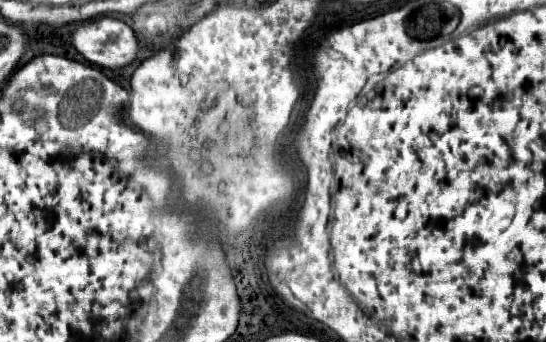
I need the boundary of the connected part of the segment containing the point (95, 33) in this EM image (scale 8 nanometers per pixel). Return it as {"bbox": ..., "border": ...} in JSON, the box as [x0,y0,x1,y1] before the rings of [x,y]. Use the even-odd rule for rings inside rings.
{"bbox":[72,16,138,70],"border":[[[100,16],[94,20],[82,22],[72,34],[72,44],[90,64],[110,68],[110,70],[128,66],[136,58],[136,52],[138,52],[136,34],[132,32],[132,28],[126,22],[118,18],[110,18],[110,16]]]}

